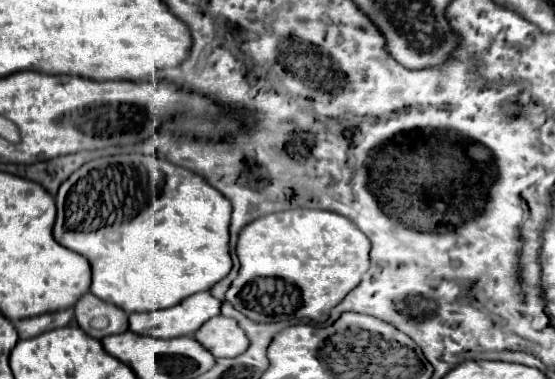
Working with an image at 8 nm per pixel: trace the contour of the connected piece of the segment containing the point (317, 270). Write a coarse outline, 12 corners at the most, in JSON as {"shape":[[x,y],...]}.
{"shape":[[318,209],[242,229],[226,301],[324,323],[368,271],[368,237]]}

